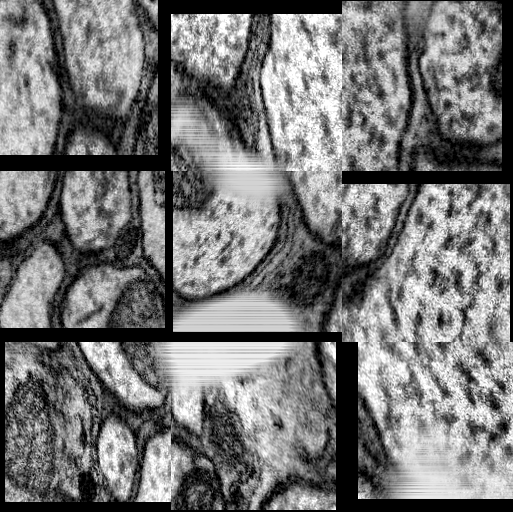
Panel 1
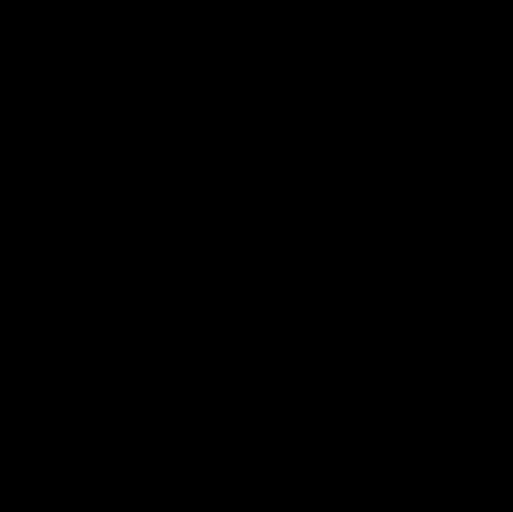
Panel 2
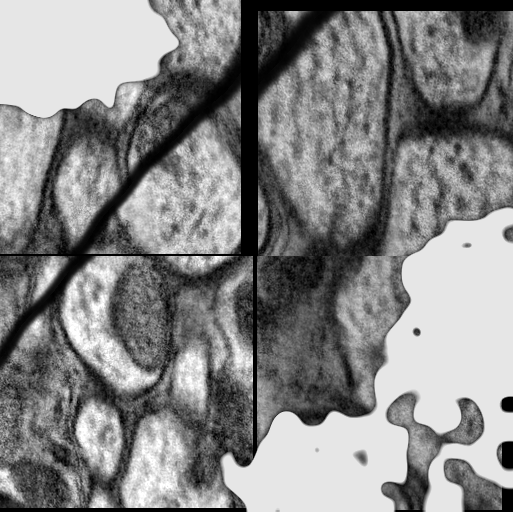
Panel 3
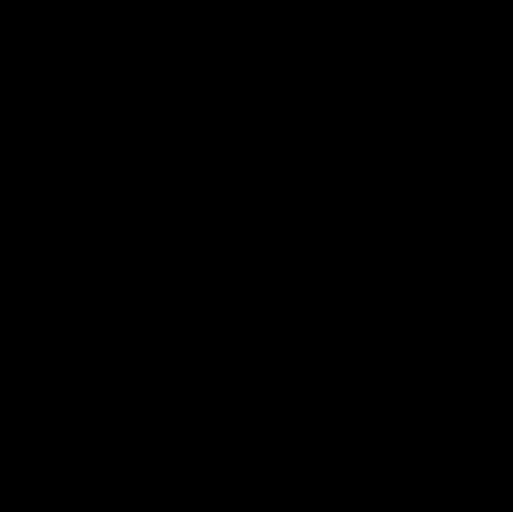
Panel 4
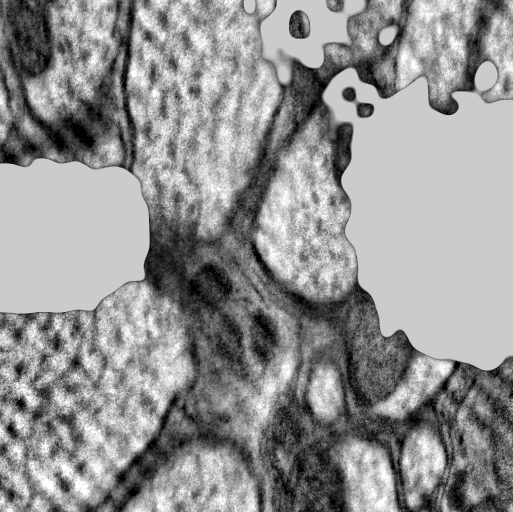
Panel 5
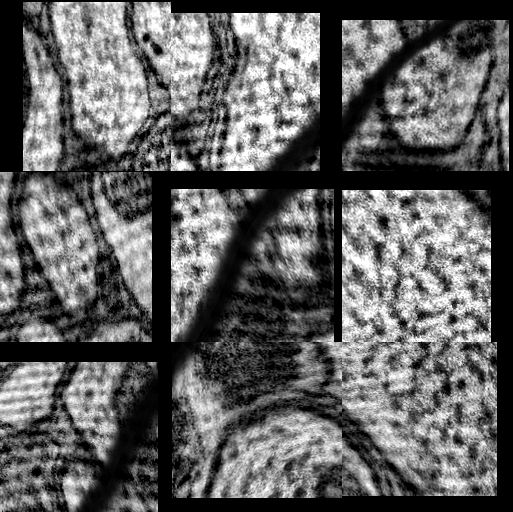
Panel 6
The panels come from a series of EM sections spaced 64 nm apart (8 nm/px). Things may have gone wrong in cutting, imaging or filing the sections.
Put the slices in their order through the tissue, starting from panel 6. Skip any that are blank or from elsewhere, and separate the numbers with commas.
6, 3, 1, 5

